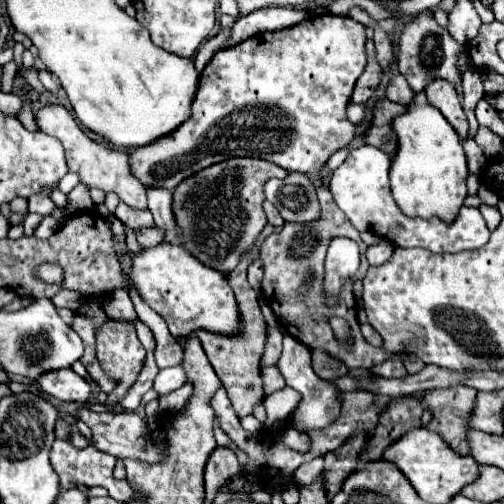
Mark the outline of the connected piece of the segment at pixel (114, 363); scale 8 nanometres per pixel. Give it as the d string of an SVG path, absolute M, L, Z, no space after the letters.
M108 320L106 324L102 324L98 334L96 334L96 358L102 366L102 370L110 378L118 380L118 386L108 394L108 406L114 406L130 390L132 382L136 380L136 376L140 374L140 370L144 366L144 346L140 344L140 340L134 332L134 326L118 322L118 320Z

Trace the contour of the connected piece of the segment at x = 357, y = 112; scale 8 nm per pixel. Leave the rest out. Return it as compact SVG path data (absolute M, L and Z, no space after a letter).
M350 104L350 108L348 108L348 120L352 124L360 124L364 120L364 112L366 112L366 104Z

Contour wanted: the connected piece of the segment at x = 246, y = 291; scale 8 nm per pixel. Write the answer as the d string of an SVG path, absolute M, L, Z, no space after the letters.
M256 238L256 242L248 248L248 252L244 252L240 256L240 262L238 266L230 272L228 276L228 282L236 294L236 300L238 300L238 306L240 306L240 312L242 312L242 336L236 336L234 340L230 340L228 336L214 336L214 334L204 334L202 336L202 342L206 338L206 356L214 368L214 372L218 374L222 386L226 388L228 392L228 398L236 410L236 414L240 418L252 414L252 406L258 404L264 396L264 390L262 390L262 380L260 380L260 358L262 358L262 352L264 352L264 344L266 344L266 320L260 312L260 304L258 304L258 294L252 290L252 286L248 284L248 278L246 278L246 270L248 266L258 258L258 248L260 248L262 240Z

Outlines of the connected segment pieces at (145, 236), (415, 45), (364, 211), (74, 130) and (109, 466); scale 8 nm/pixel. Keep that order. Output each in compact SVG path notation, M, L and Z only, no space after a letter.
M144 228L142 232L136 234L138 242L144 246L144 248L152 248L152 246L158 246L160 240L162 240L162 232L158 232L158 228Z
M432 12L420 14L416 20L406 24L402 36L400 36L400 52L398 52L398 70L410 84L414 92L422 92L430 80L444 78L450 84L460 84L460 72L456 70L456 60L462 46L450 38L450 34L438 26Z
M374 146L352 148L346 162L334 170L330 180L330 192L338 208L346 214L352 226L360 232L374 232L382 238L388 238L396 246L402 248L426 248L430 252L462 252L462 250L478 250L490 240L490 230L478 208L464 206L458 220L454 224L442 224L442 220L418 220L404 216L390 192L388 170L392 160Z
M58 104L52 106L44 106L40 112L36 112L36 122L40 126L42 132L58 138L66 150L66 160L68 160L68 168L70 172L76 172L80 176L80 182L86 184L88 188L100 188L106 194L114 192L118 194L118 198L138 210L146 210L146 188L142 188L142 184L138 184L138 180L134 180L134 176L130 176L130 168L126 168L126 160L128 154L124 150L112 150L106 144L98 144L94 140L90 140L84 130L80 130L80 126L76 124L76 120L72 118L72 114Z
M54 440L52 450L50 450L50 464L56 470L56 474L60 476L60 484L64 490L74 488L76 484L104 486L110 492L110 496L118 502L130 502L130 500L138 500L138 496L144 496L144 492L134 492L126 480L116 480L112 476L114 456L106 456L104 452L96 450L94 446L86 446L84 450L80 450L80 448L74 448L72 444L68 444L64 440Z

